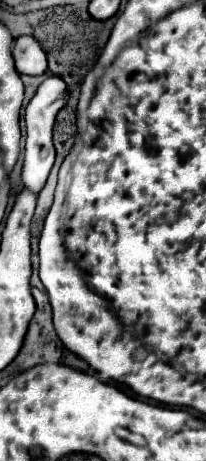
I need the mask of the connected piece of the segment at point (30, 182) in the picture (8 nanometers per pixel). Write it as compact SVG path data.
M48 76L38 86L36 96L26 106L26 114L24 114L24 122L26 122L26 156L24 156L22 180L24 180L24 188L28 188L34 194L38 194L42 190L42 186L46 184L46 178L48 178L48 174L52 170L54 156L56 156L54 146L52 146L52 128L54 128L56 114L66 106L66 102L68 102L66 82L62 78L58 78L58 76Z

